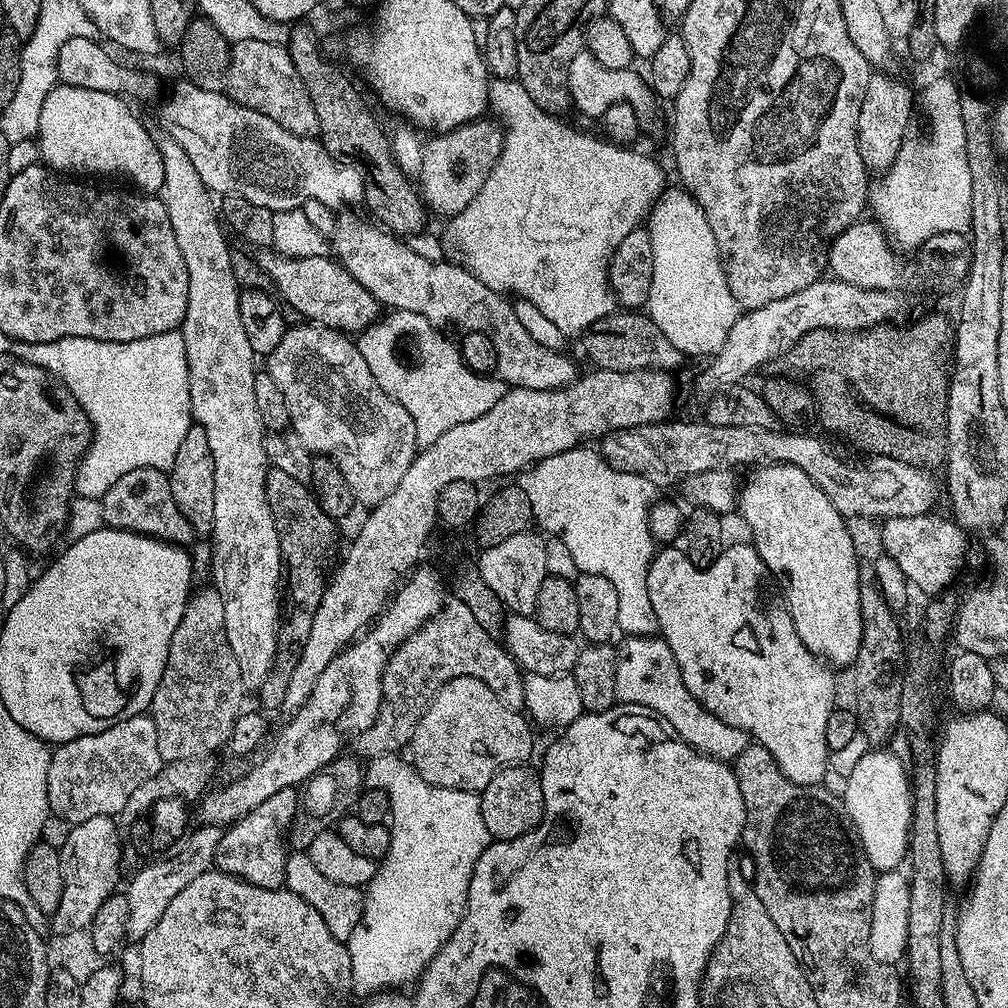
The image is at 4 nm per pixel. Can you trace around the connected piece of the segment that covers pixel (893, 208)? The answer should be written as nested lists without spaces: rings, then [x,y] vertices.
[[[946,77],[932,80],[924,88],[924,116],[932,127],[932,137],[925,144],[905,143],[898,158],[888,167],[888,171],[870,188],[870,212],[873,212],[888,240],[897,249],[923,249],[924,243],[936,235],[951,232],[967,233],[972,227],[972,182],[970,162],[966,162],[966,126],[962,122],[961,85]]]

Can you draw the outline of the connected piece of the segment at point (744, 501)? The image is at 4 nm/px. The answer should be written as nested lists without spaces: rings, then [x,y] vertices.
[[[765,463],[757,467],[738,492],[738,512],[744,515],[752,531],[750,543],[756,547],[762,562],[770,570],[788,606],[788,613],[802,638],[802,646],[829,665],[852,666],[862,643],[862,611],[859,602],[859,562],[856,544],[848,533],[845,517],[833,508],[829,498],[798,466]]]

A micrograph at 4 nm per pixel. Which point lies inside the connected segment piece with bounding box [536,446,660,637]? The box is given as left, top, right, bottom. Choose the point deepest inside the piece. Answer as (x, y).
(624, 552)

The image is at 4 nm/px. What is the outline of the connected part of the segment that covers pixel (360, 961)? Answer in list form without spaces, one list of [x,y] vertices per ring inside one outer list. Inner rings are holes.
[[[387,752],[381,756],[371,757],[364,764],[365,781],[374,782],[375,787],[381,788],[389,798],[391,804],[390,831],[392,841],[390,842],[388,855],[384,857],[382,863],[377,867],[374,878],[366,886],[364,913],[358,922],[358,926],[354,926],[354,934],[350,934],[350,938],[346,942],[348,945],[348,953],[352,959],[352,990],[357,997],[364,996],[363,998],[371,998],[381,992],[400,990],[405,986],[415,985],[421,974],[424,973],[424,968],[432,961],[434,954],[438,954],[438,950],[447,942],[450,934],[454,934],[458,922],[464,916],[464,907],[468,901],[468,887],[470,886],[470,878],[474,874],[476,860],[488,849],[490,843],[490,837],[486,830],[486,822],[482,818],[480,798],[477,793],[464,792],[461,788],[435,788],[433,784],[428,784],[422,779],[412,763],[407,759],[400,759],[404,758],[401,758],[395,752]]]

